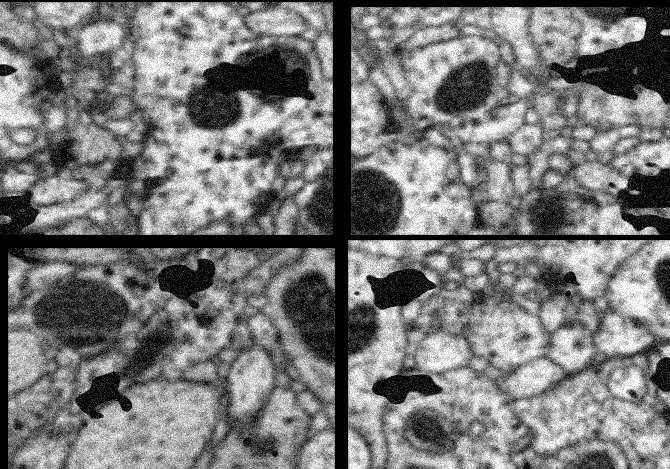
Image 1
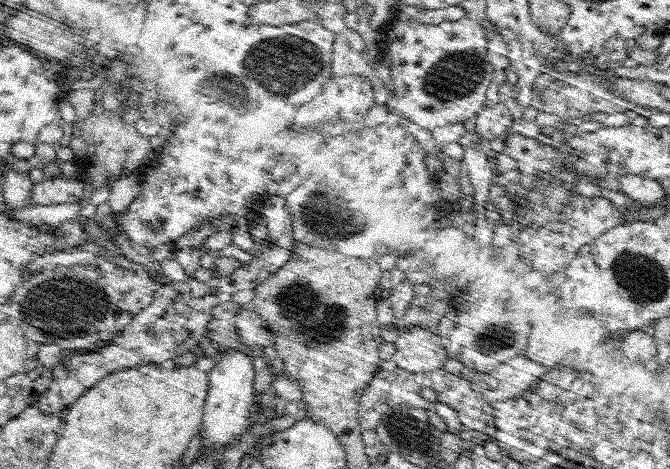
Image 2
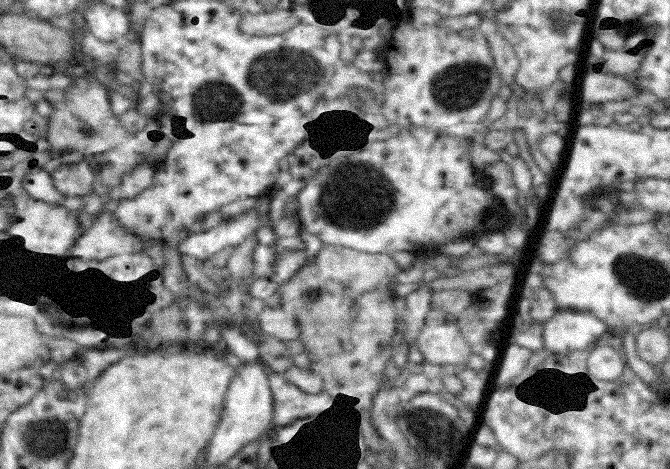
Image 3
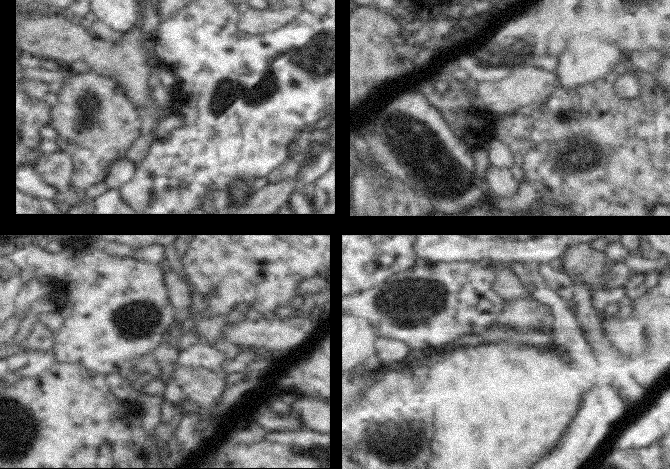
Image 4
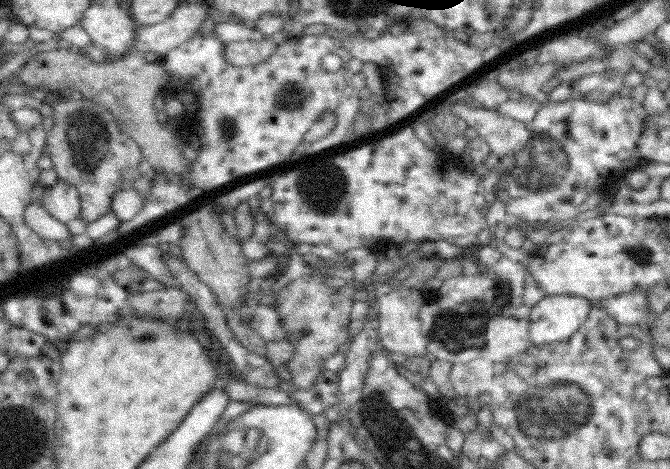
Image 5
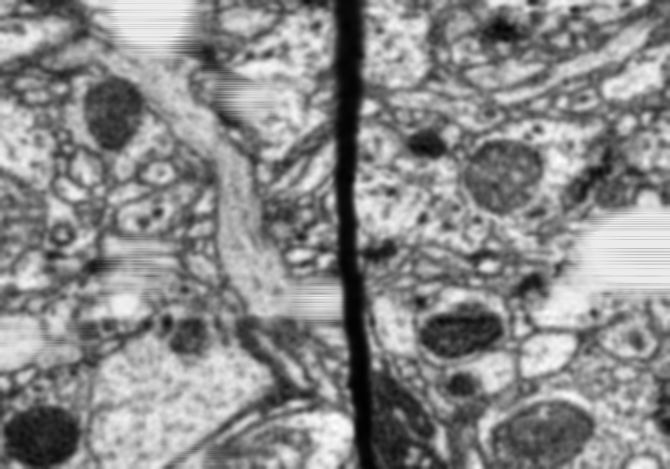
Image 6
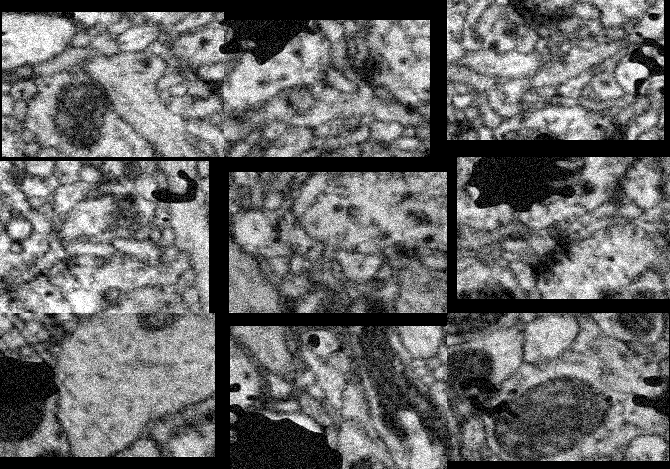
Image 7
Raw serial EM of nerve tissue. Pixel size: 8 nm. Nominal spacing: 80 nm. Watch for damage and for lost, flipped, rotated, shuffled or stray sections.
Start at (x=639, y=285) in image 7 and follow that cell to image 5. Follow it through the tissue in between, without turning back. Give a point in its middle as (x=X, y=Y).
(x=627, y=310)

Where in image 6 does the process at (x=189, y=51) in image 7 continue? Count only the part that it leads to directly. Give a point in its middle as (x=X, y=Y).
(x=246, y=20)

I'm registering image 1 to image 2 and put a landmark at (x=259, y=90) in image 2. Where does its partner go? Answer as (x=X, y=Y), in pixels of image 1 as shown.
(x=248, y=98)

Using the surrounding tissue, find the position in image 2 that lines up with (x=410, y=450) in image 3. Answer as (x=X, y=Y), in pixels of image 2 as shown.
(x=385, y=454)

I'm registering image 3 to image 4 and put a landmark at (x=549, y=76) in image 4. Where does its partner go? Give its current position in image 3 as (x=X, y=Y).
(x=526, y=349)

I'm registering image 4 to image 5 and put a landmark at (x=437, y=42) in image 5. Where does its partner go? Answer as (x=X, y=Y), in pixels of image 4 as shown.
(x=110, y=254)

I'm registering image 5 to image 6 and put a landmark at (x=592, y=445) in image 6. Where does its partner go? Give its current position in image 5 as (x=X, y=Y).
(x=604, y=416)

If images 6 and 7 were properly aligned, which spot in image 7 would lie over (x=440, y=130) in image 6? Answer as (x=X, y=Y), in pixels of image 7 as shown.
(x=469, y=120)

